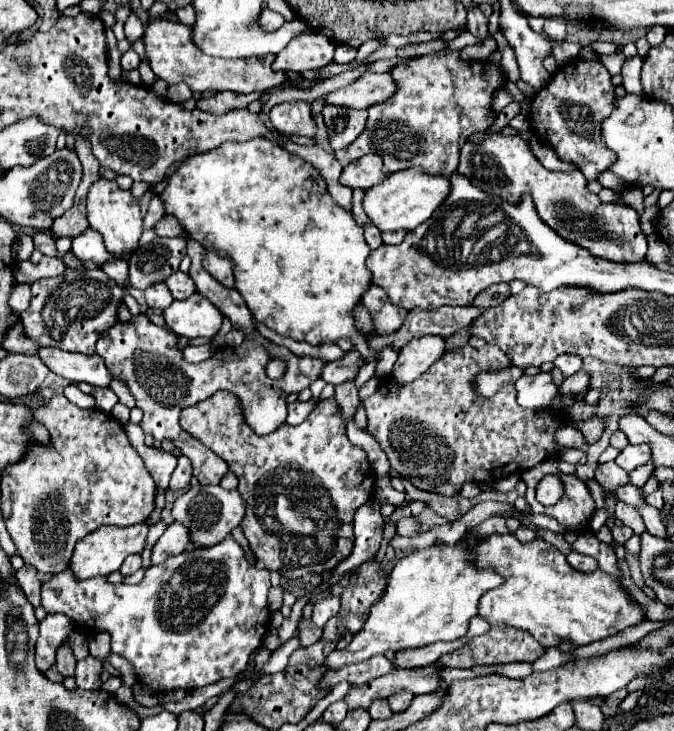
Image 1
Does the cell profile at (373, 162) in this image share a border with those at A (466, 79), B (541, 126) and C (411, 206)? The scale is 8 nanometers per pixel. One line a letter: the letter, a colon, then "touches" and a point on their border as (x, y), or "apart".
A: touches (370, 153)
B: apart
C: touches (377, 183)

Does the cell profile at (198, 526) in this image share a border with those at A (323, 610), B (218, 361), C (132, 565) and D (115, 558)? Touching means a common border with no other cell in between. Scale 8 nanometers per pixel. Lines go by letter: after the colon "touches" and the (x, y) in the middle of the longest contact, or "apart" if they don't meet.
A: apart
B: touches (208, 485)
C: apart
D: apart

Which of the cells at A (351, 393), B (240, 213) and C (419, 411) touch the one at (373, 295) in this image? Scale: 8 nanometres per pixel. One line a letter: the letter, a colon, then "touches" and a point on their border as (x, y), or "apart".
A: apart
B: touches (364, 292)
C: apart

